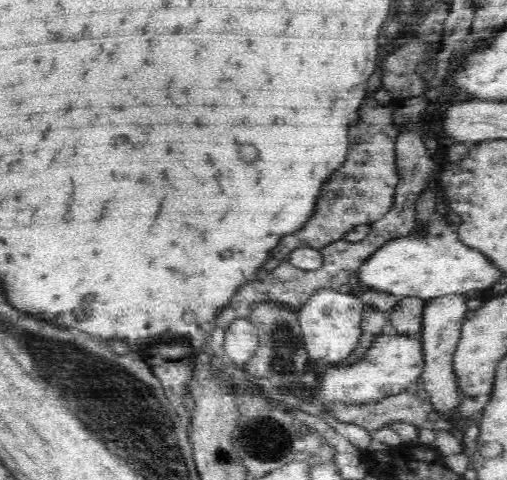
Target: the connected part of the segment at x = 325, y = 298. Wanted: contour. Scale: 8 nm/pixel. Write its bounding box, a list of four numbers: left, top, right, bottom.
[297,289,363,363]

